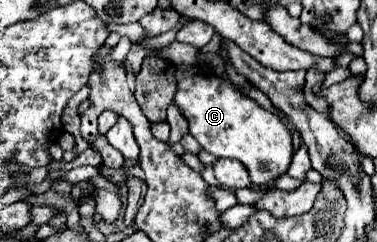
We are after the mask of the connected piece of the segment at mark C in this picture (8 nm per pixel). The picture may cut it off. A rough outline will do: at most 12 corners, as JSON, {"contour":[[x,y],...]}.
{"contour":[[219,76],[179,82],[191,136],[251,184],[287,172],[281,118]]}

